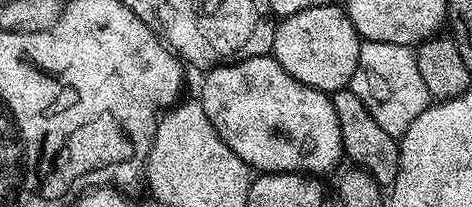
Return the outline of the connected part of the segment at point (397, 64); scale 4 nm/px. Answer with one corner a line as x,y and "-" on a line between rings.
363,42
349,90
364,101
368,113
376,117
376,125
395,137
401,137
408,125
412,125
412,121
416,121
416,117
420,117
432,103
428,85
424,85
424,77
420,77
416,65
416,54
404,45

